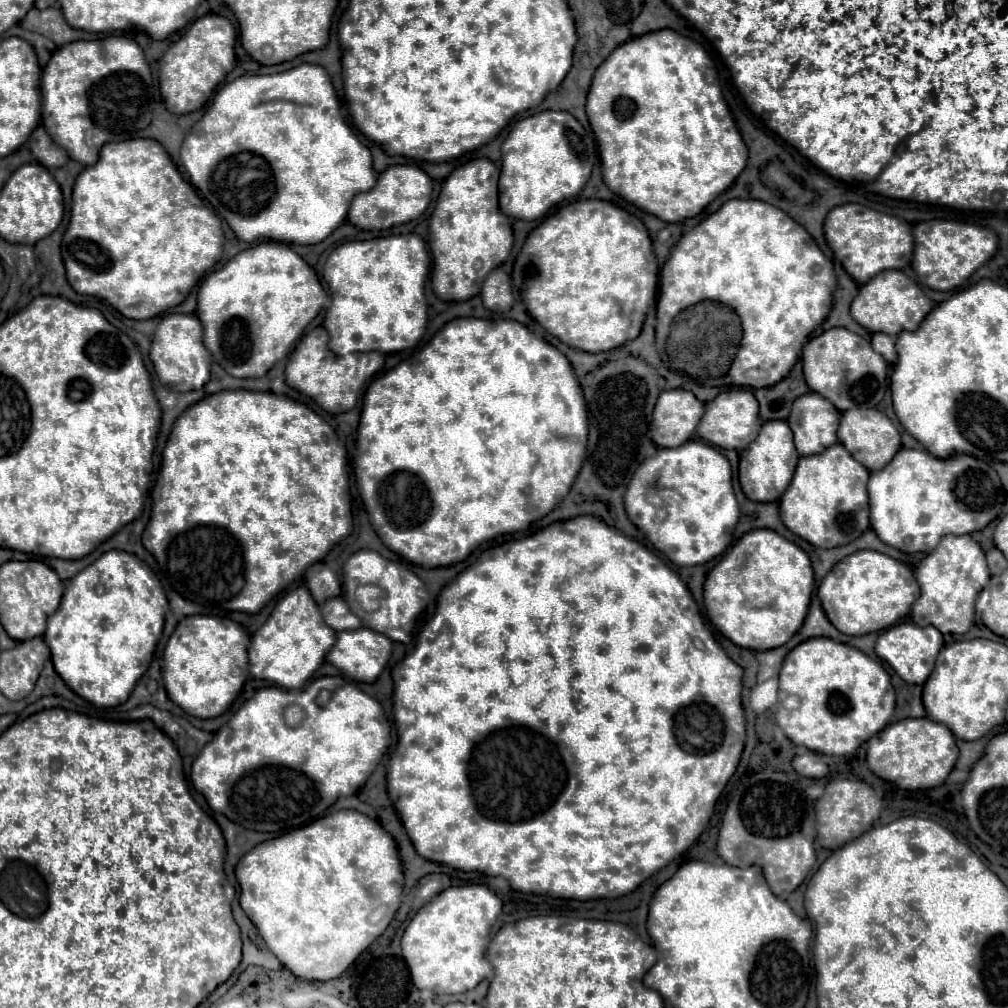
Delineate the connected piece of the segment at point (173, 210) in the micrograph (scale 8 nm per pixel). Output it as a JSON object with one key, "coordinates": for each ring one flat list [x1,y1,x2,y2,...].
{"coordinates":[[135,138,135,140,123,140,123,142,109,142,101,148,101,156,99,162,85,168,73,186,73,204,71,204,71,220,67,226,67,232,63,236,63,262,67,268,67,280,73,286,75,292,79,294,89,294,89,296,99,296,103,300,107,300,111,306,115,306,123,316,133,318,133,320,147,320,147,318,155,318,159,314,163,314,165,310,181,304,187,294,191,292,191,288,197,284,197,280,215,266,215,262,221,258,223,252,223,230,221,230,221,220,217,218,217,214,205,206,205,202,199,198,199,194,195,192,195,188,179,174,179,170,175,168,175,164,171,162,169,154,165,152,165,148,151,138]]}

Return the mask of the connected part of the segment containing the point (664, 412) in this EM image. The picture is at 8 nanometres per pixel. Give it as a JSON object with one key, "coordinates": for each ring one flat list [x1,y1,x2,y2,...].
{"coordinates":[[661,392,653,410,649,435,661,448,675,448,685,444,693,436,703,412,705,406,693,396,693,392]]}

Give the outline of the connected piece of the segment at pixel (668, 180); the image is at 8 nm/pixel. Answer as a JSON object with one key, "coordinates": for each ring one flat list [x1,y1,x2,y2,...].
{"coordinates":[[669,28,631,38,605,58,589,88,587,118,599,142,609,190,665,222,697,216,735,182,747,162,747,146,723,100,713,60,701,44]]}

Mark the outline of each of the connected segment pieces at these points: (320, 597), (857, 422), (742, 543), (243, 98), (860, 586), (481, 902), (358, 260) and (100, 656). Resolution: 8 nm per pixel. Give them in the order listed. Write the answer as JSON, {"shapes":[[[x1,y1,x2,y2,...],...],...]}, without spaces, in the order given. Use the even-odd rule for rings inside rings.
{"shapes":[[[323,562,313,564,307,570,305,580,307,580,307,588,311,590,317,604,323,604,325,600,341,594,341,584,339,584,337,576]],[[853,408,841,414,841,426,839,426,839,442,851,452,851,456,861,462,869,472,879,472,881,468,885,468,891,458,897,454,897,450,901,448,901,438,897,428,891,424,891,420,875,410,875,408]],[[757,528,743,534,737,544,725,552,719,564,707,574,703,600,711,624,733,644,749,650,771,650,783,646,801,628,809,610,813,582,811,560,799,546,773,530]],[[301,64,277,74,244,75,215,93,205,116,185,136,181,164,191,184,227,220,239,240,319,244,345,222,353,196,375,186,377,174,371,164,371,152,345,124,335,102,337,96,329,74,317,64]],[[861,550,855,552,847,558,843,558,841,562,837,562,831,572,823,578,817,596,821,600,821,606,829,618,829,622,843,634,851,634,851,636,861,636,861,634,869,634,869,632,877,632,883,628,893,626,897,620,905,618,913,606,913,602,919,598,919,584,915,584,915,576,911,572,909,566,905,566,899,560,893,560,881,552,875,550]],[[483,884,451,886,437,894,431,902,427,902,409,922,401,938,401,952,409,966,413,984,417,988,429,988,435,994,461,994,473,990,491,972,491,964,487,960,487,944,491,926,495,924,499,914,501,914,499,896]],[[417,234,381,236,373,240,345,242,337,246,325,262,323,280,327,282,331,306,325,312,325,330,329,332,329,348,337,356,377,351,383,354,413,348,422,338,428,322,427,302,423,288,431,258,427,246]],[[121,550,105,552,99,560,95,560,91,566,69,580,65,588,65,600,61,600,61,608,47,620,47,630,43,638,51,648,57,674,73,692,99,708,123,704,129,698,135,682,149,668,159,634,163,632,167,610,169,604,165,592,163,588,159,588,159,580,143,560]]]}

